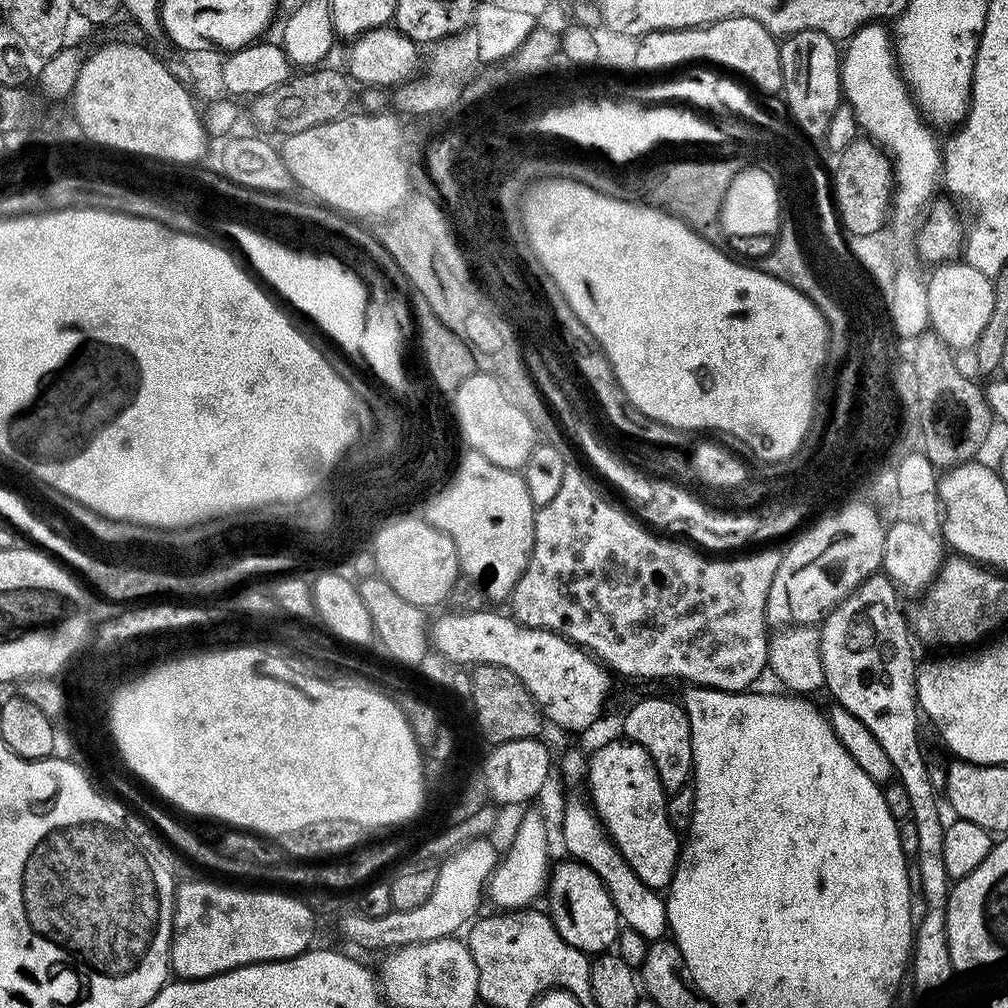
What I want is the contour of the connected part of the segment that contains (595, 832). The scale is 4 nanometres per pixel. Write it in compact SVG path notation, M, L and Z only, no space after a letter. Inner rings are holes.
M567 799L560 842L563 842L567 850L565 853L571 859L585 864L587 868L594 870L594 874L598 874L602 886L606 886L614 902L623 927L638 930L638 934L645 936L649 942L661 939L669 931L665 897L657 889L646 886L642 878L638 878L638 874L628 865L626 858L622 858L622 854L616 849L616 843L585 799Z

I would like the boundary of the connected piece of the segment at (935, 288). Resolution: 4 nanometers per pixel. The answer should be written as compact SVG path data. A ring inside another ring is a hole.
M967 262L937 263L926 280L929 298L929 325L953 350L975 349L979 336L994 310L993 279Z

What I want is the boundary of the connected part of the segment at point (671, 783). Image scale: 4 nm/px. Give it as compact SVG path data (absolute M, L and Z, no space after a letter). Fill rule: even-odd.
M648 696L640 700L624 716L623 735L632 743L642 746L658 770L665 793L671 794L687 787L692 779L692 735L688 715L684 713L683 703L667 700L664 696Z

